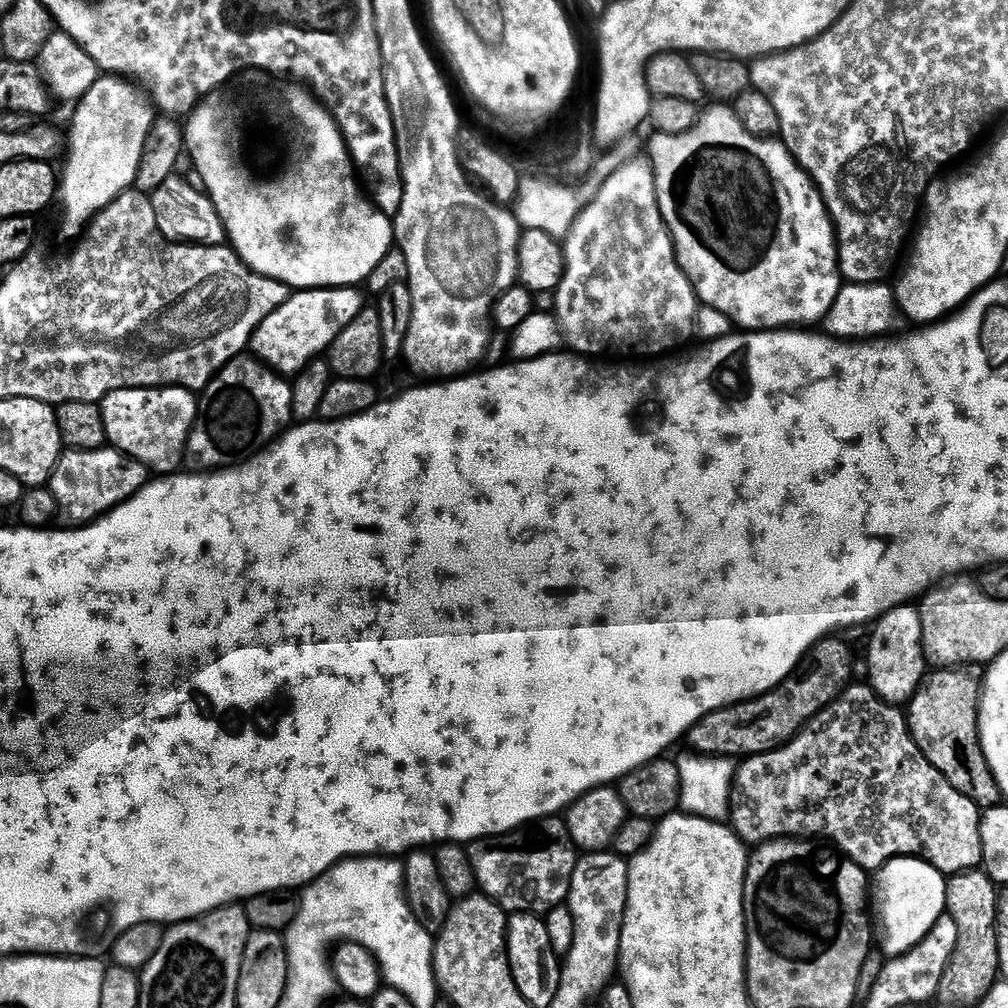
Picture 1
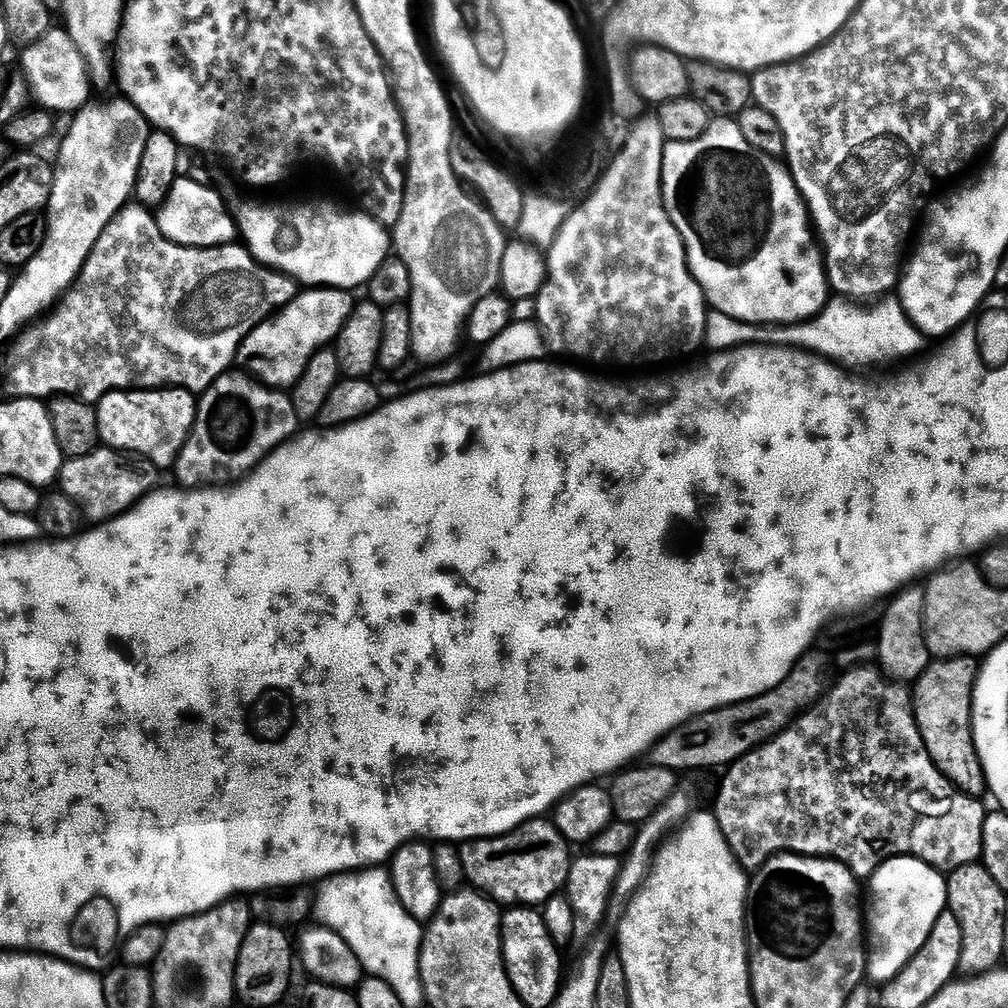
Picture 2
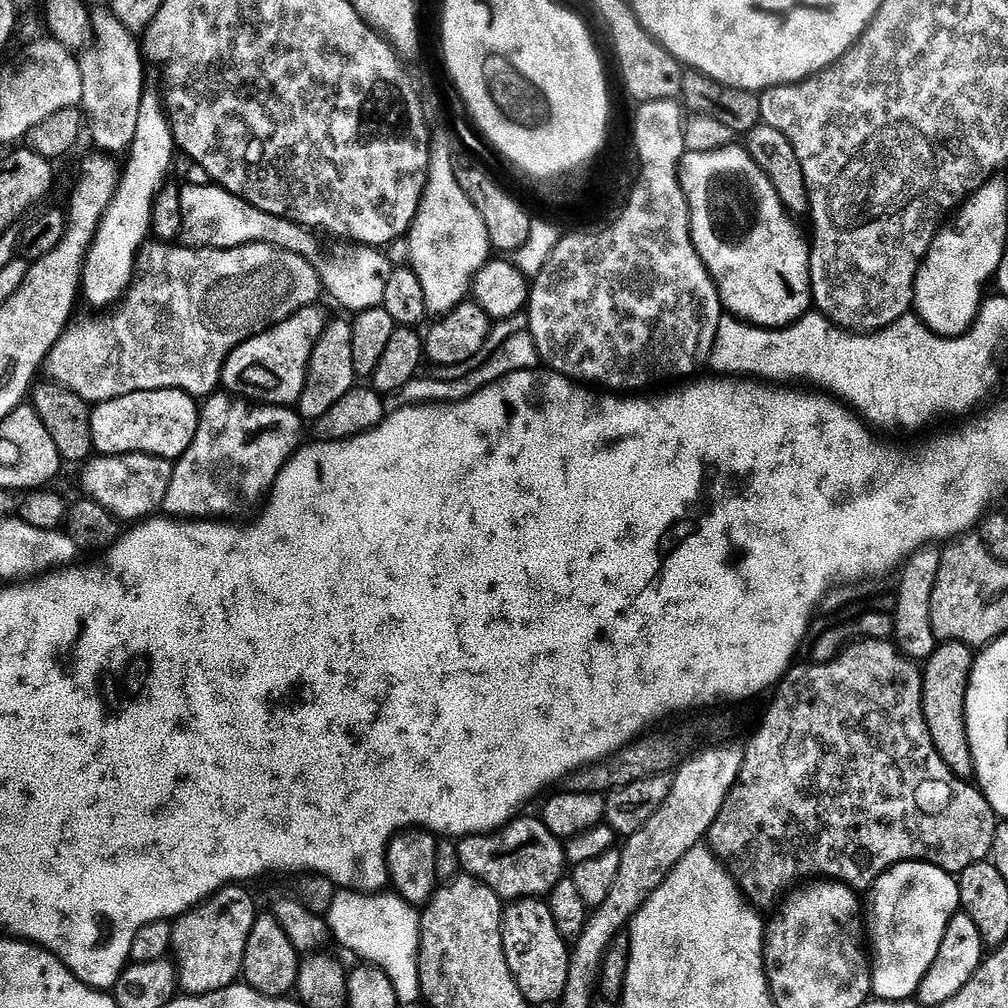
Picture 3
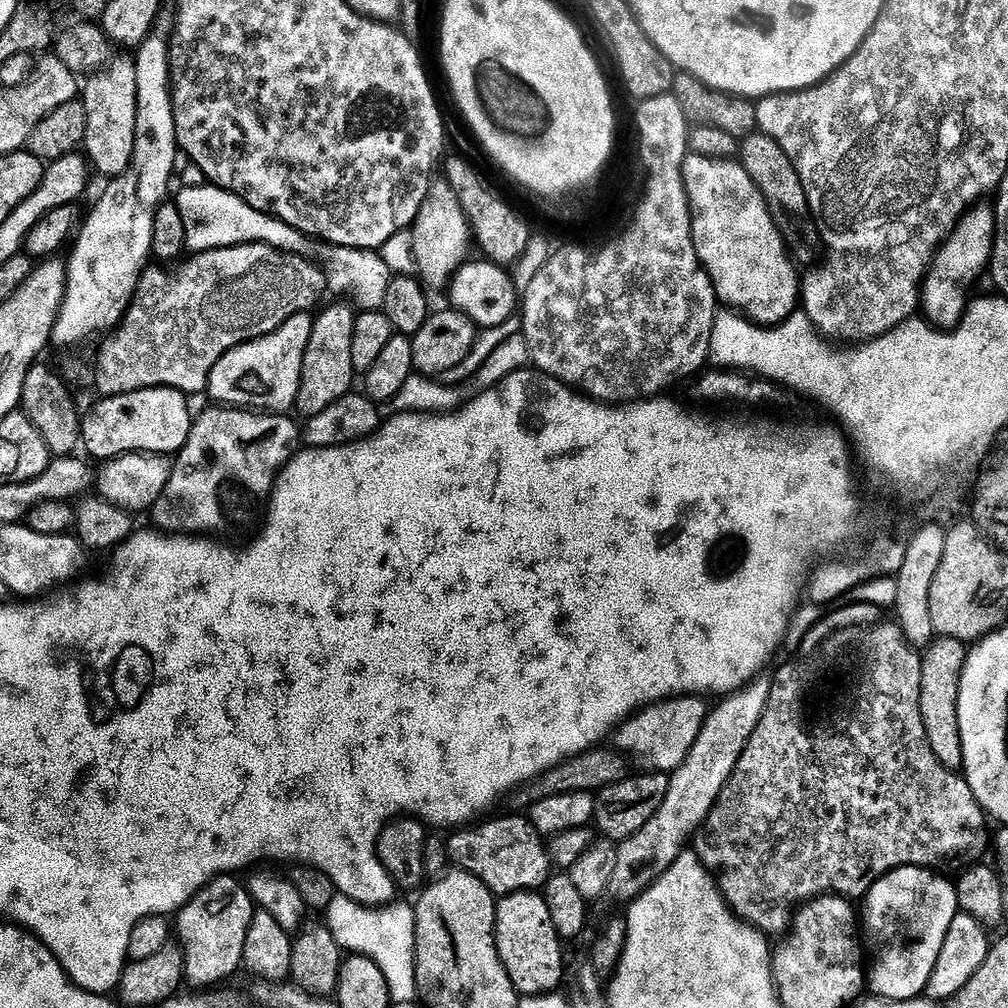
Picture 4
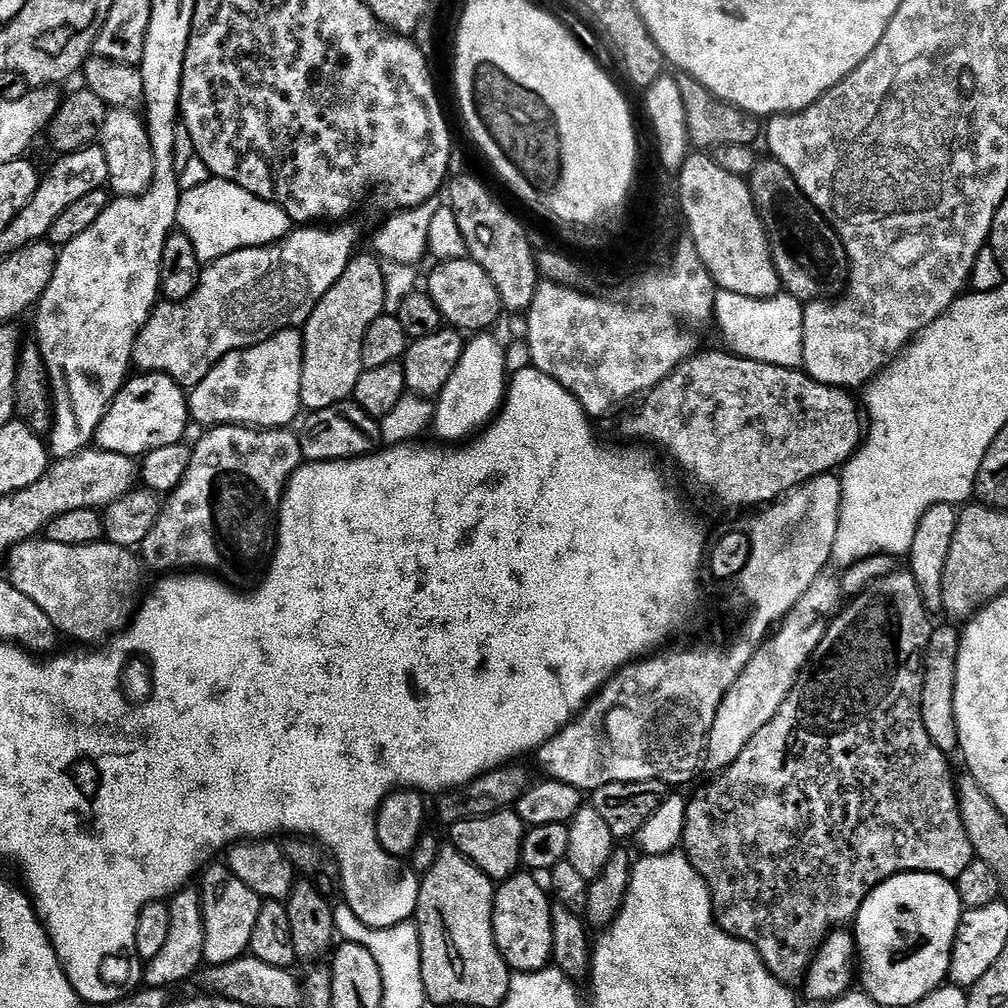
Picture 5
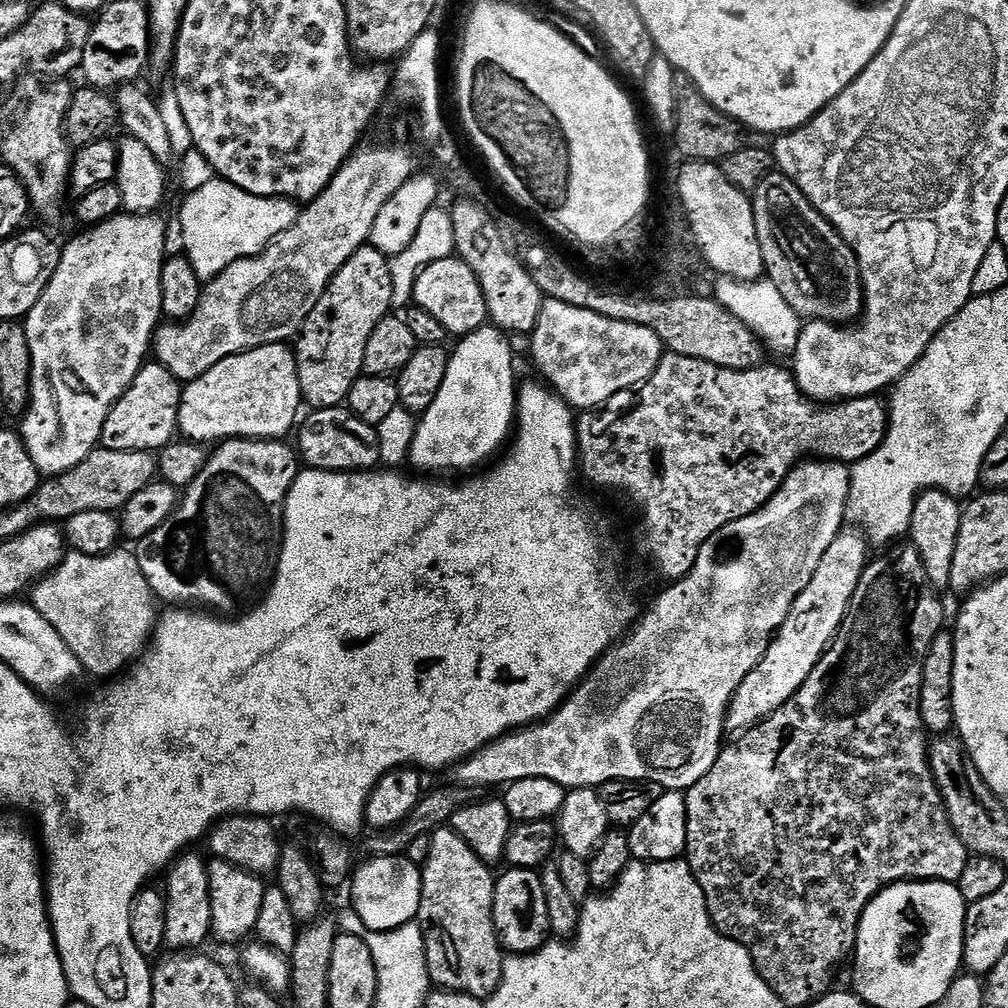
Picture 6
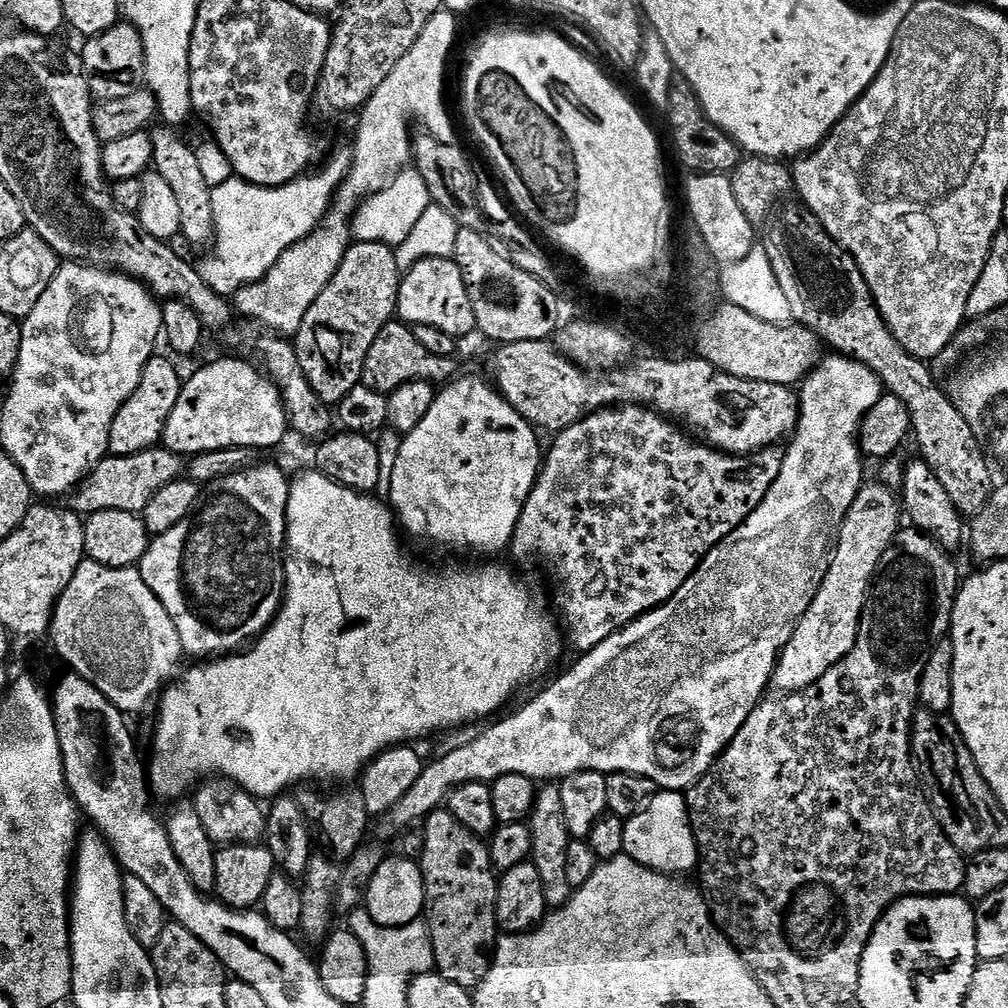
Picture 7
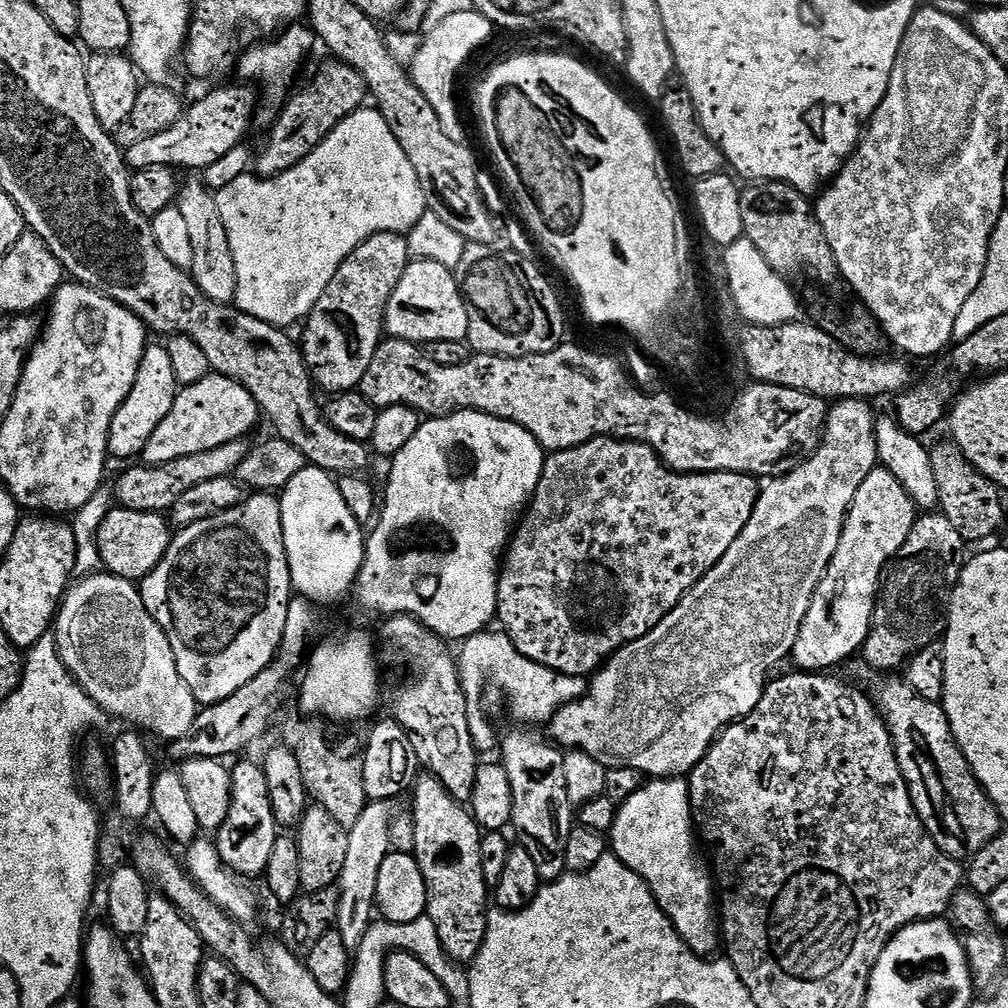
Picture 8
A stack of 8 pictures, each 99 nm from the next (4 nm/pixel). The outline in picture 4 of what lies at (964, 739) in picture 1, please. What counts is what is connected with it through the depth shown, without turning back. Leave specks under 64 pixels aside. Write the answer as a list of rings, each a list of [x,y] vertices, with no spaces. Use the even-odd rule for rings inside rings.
[[[936,636],[932,643],[923,649],[920,657],[922,726],[926,726],[926,738],[930,742],[930,750],[934,750],[934,758],[938,758],[938,762],[943,768],[953,770],[960,770],[964,767],[962,730],[958,726],[958,694],[960,693],[960,679],[964,673],[969,651],[969,645],[965,641]]]

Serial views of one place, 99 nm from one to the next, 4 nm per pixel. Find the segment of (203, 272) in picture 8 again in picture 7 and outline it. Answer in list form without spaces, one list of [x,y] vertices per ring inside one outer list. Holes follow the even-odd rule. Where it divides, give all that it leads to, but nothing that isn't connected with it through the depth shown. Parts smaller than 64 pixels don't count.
[[[160,126],[157,132],[151,133],[152,138],[152,164],[160,177],[170,185],[170,191],[178,201],[178,214],[180,215],[180,236],[188,239],[194,247],[200,248],[213,241],[216,228],[213,226],[212,188],[204,177],[204,168],[196,157],[196,152],[188,144],[183,144],[175,136],[173,129]]]

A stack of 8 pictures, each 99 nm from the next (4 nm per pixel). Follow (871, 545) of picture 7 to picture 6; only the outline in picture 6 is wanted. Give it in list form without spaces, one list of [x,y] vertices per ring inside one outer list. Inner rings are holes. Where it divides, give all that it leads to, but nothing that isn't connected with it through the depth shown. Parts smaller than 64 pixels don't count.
[[[841,531],[834,538],[830,550],[824,555],[822,562],[818,562],[818,570],[810,586],[806,586],[806,590],[802,590],[802,594],[794,602],[792,612],[776,633],[776,639],[768,647],[760,665],[744,679],[736,692],[732,706],[728,709],[728,724],[731,727],[747,730],[777,712],[808,681],[812,672],[821,667],[825,659],[824,651],[831,646],[832,639],[839,632],[841,635],[856,587],[870,560],[869,541],[861,533],[860,537],[858,533],[848,531]]]

